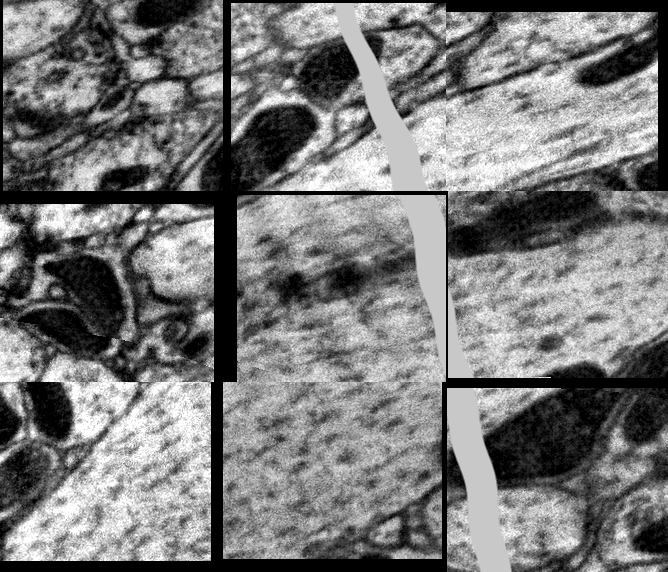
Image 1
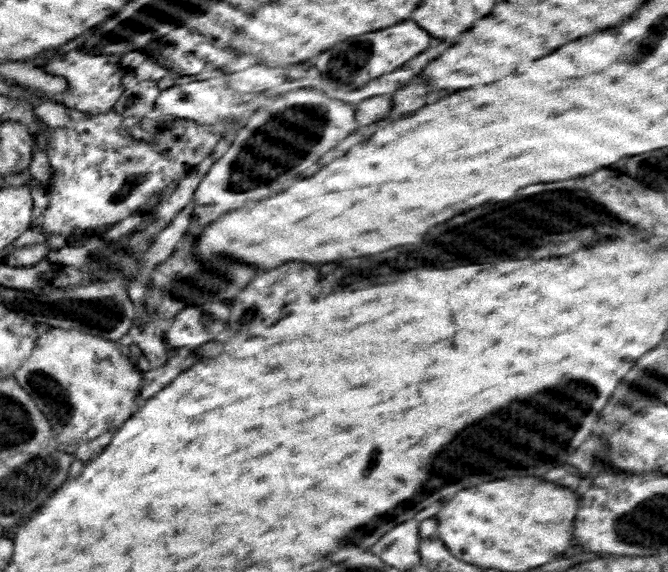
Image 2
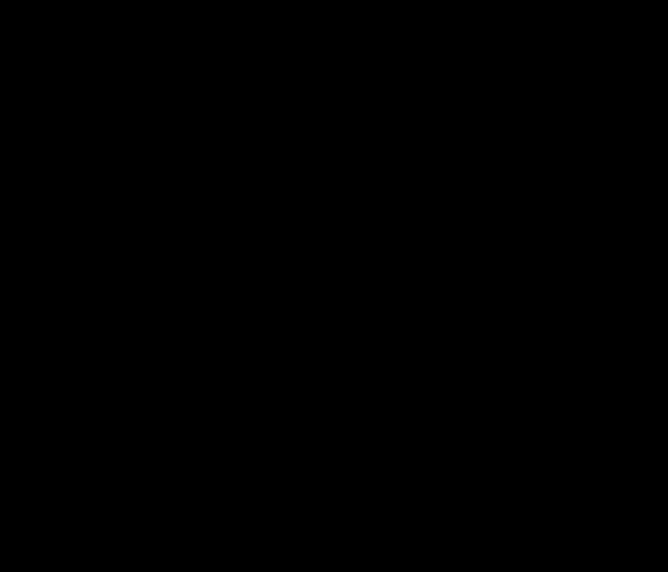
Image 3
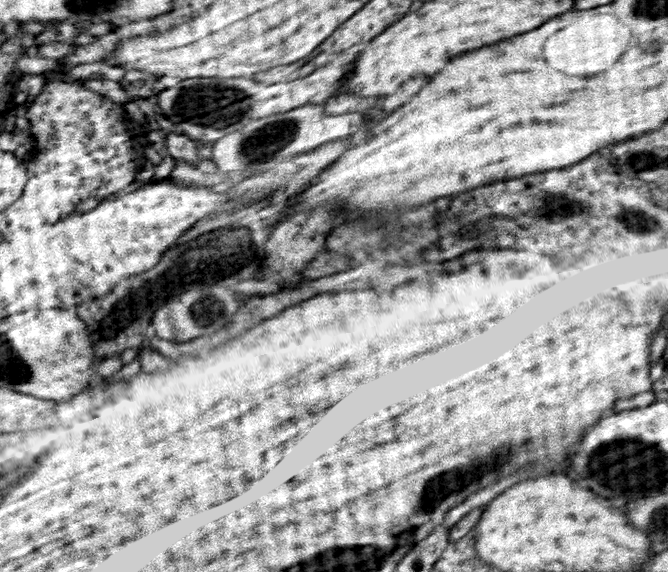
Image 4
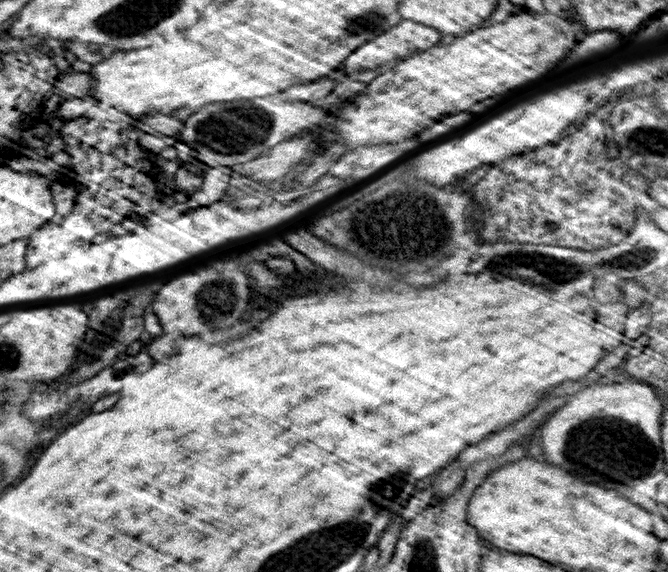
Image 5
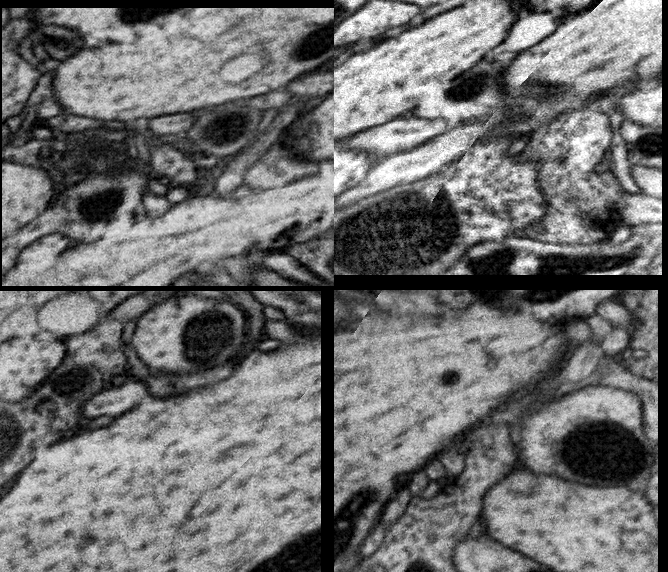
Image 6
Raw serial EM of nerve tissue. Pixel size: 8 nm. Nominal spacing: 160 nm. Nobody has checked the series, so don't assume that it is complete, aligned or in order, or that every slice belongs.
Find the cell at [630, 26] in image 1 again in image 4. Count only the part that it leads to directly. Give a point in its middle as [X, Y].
[502, 2]

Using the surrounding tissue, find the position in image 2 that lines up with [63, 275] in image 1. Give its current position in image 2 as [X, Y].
[94, 261]

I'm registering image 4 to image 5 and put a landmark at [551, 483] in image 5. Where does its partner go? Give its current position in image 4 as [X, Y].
[567, 499]

